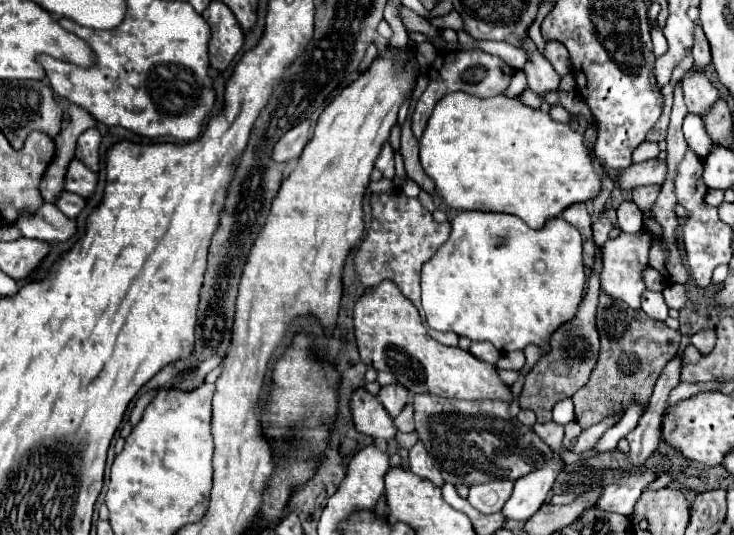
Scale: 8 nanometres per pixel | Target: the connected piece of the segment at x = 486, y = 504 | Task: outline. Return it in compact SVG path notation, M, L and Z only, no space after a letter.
M490 481L472 485L468 501L482 513L494 513L500 511L506 499L512 495L512 487L514 487L512 481Z

